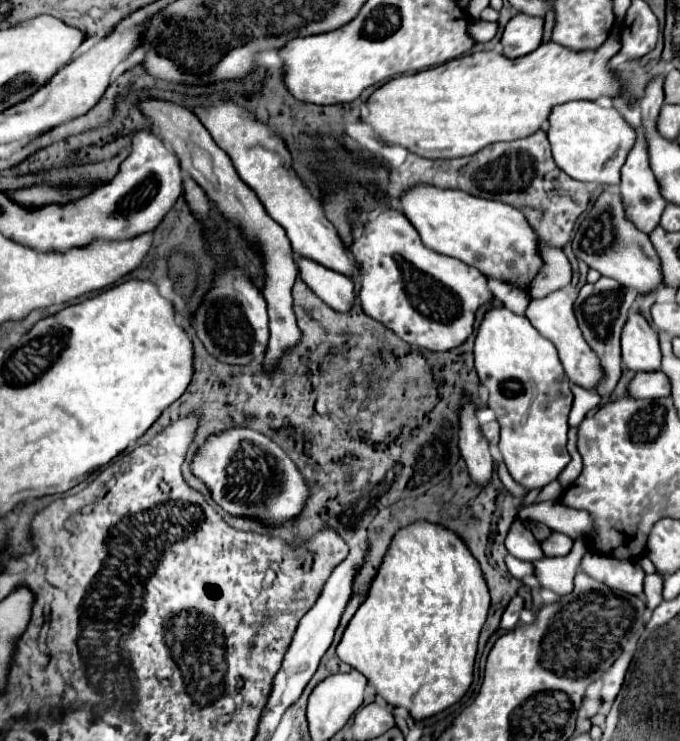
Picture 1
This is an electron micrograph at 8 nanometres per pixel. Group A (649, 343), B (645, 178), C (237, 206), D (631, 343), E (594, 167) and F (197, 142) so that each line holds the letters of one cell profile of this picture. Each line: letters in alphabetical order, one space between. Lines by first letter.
A D
B
C F
E

